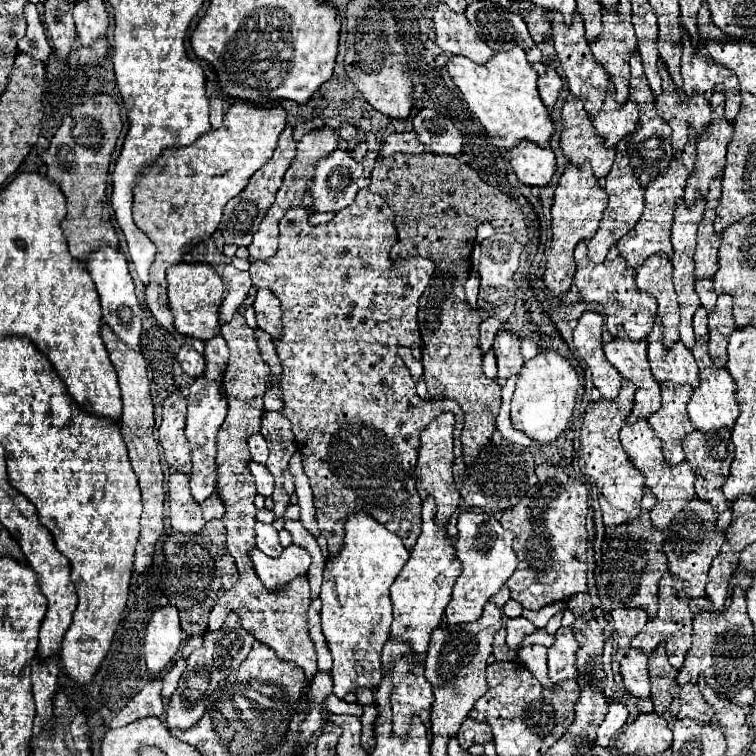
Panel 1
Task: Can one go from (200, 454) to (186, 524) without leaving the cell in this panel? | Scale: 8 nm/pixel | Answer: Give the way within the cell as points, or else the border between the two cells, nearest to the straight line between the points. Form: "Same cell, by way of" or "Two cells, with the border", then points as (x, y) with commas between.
Two cells, with the border (190, 475), (190, 491), (193, 495), (193, 498), (195, 499), (195, 502), (198, 502), (200, 505)

